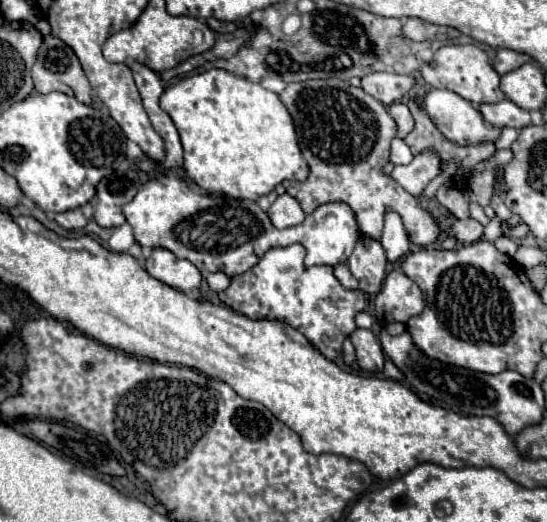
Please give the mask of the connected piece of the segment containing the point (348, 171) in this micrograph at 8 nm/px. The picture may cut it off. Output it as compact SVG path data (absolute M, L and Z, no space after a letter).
M306 80L288 84L280 94L280 100L294 120L302 156L310 166L310 176L304 182L284 182L284 188L300 202L306 214L326 202L346 202L356 214L360 232L378 240L382 236L384 212L390 208L402 216L414 246L436 242L440 226L432 214L420 208L418 198L382 172L384 164L388 164L390 140L398 132L398 126L384 104L344 80Z

